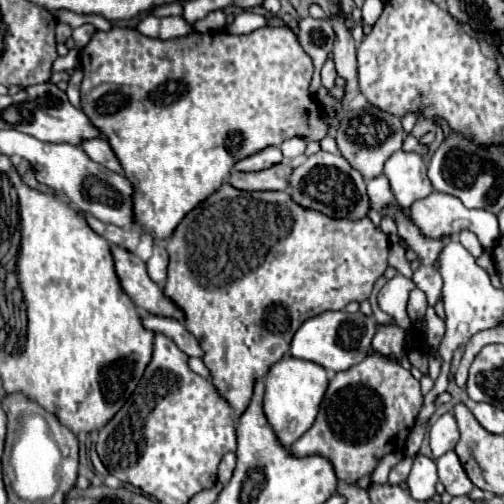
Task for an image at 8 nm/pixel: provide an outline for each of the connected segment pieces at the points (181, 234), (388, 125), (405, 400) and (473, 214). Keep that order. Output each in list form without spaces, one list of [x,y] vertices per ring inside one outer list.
[[[222,184],[220,190],[216,190],[212,196],[208,196],[204,202],[200,202],[194,210],[190,210],[184,216],[184,220],[176,226],[172,238],[168,240],[166,250],[170,254],[170,266],[168,266],[168,280],[166,280],[164,292],[168,294],[168,298],[172,298],[184,310],[184,314],[186,314],[184,326],[194,336],[198,336],[198,340],[202,336],[200,346],[206,352],[202,360],[212,372],[212,384],[216,386],[220,396],[230,402],[236,416],[240,416],[246,410],[246,406],[248,406],[248,402],[252,398],[256,378],[258,376],[264,378],[268,368],[288,352],[288,346],[292,342],[292,334],[296,334],[296,330],[300,328],[300,322],[306,322],[308,318],[312,318],[312,314],[320,314],[320,310],[344,310],[354,300],[356,302],[368,300],[376,280],[388,268],[390,240],[380,230],[380,226],[376,226],[368,216],[364,216],[360,220],[332,218],[332,216],[326,216],[326,214],[322,214],[318,210],[302,208],[300,204],[296,204],[292,200],[292,196],[288,192],[244,192],[244,190],[234,188],[232,184]]]
[[[366,104],[358,110],[354,108],[348,108],[344,118],[338,122],[338,128],[336,128],[336,144],[342,152],[342,156],[366,178],[376,178],[382,174],[382,168],[384,168],[384,162],[396,152],[402,148],[402,142],[404,142],[404,128],[400,124],[400,118],[390,114],[390,112],[384,112],[372,104]]]
[[[372,352],[360,364],[334,374],[312,428],[302,434],[290,450],[294,456],[322,454],[334,464],[338,480],[356,482],[372,474],[382,456],[398,450],[398,438],[400,450],[404,450],[422,402],[420,380],[398,360]]]
[[[432,192],[428,198],[424,200],[418,200],[416,204],[412,204],[412,208],[404,210],[412,222],[422,228],[422,234],[428,236],[428,238],[434,238],[434,240],[440,240],[442,236],[456,236],[460,234],[462,230],[470,230],[478,236],[480,244],[484,248],[492,248],[498,240],[498,218],[496,214],[484,210],[484,208],[476,208],[476,210],[470,210],[462,204],[460,198],[456,196],[450,196],[450,194],[444,194],[444,192]]]

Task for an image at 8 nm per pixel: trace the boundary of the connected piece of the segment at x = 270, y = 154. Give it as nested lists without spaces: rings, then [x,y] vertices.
[[[270,146],[270,148],[264,148],[264,150],[244,158],[244,160],[236,162],[234,170],[238,170],[238,172],[258,172],[258,170],[266,170],[266,168],[270,168],[274,164],[280,164],[280,162],[282,162],[280,148]]]

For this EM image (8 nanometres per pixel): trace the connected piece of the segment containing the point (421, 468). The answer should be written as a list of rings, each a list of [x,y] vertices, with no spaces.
[[[418,454],[414,458],[412,472],[408,476],[408,490],[416,500],[430,500],[436,494],[436,462]]]

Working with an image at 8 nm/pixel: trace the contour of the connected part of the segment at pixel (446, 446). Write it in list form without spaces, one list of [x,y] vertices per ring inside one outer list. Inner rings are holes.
[[[452,412],[442,414],[432,426],[430,426],[430,448],[434,458],[440,458],[444,452],[454,450],[458,444],[458,426]]]

